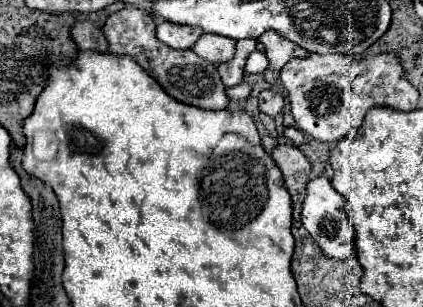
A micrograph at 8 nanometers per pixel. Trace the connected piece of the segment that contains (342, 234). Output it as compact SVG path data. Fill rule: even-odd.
M324 176L308 182L308 194L302 206L302 224L326 256L334 260L346 260L354 252L354 228L350 230L350 220L344 214L344 200Z

